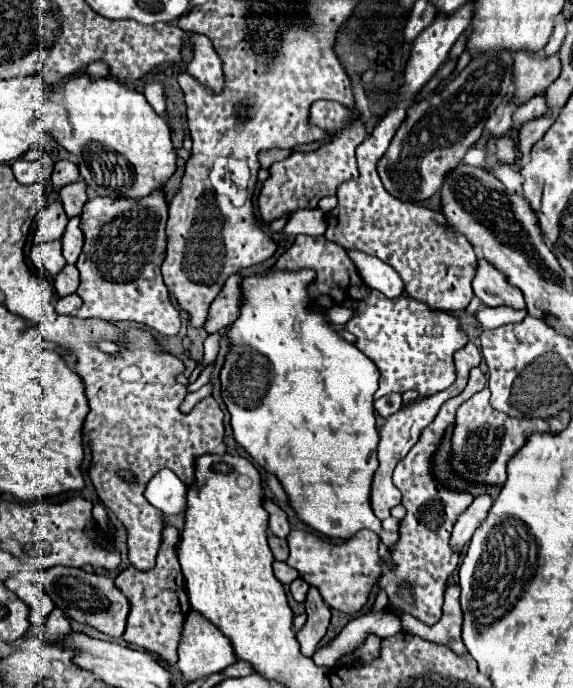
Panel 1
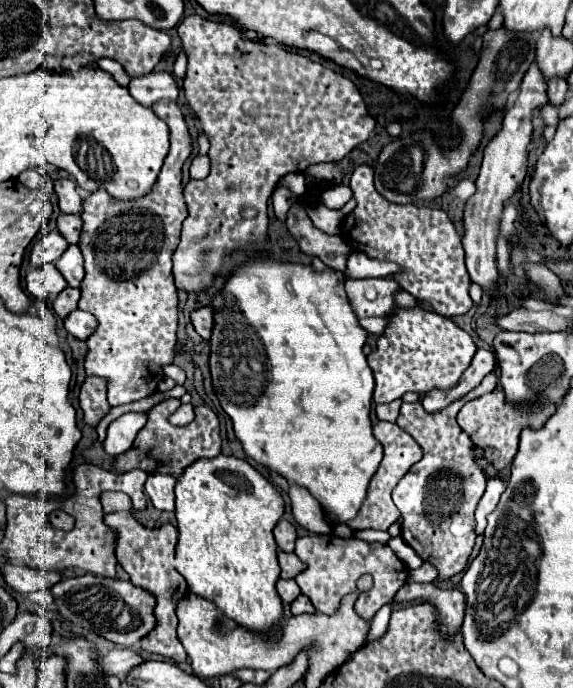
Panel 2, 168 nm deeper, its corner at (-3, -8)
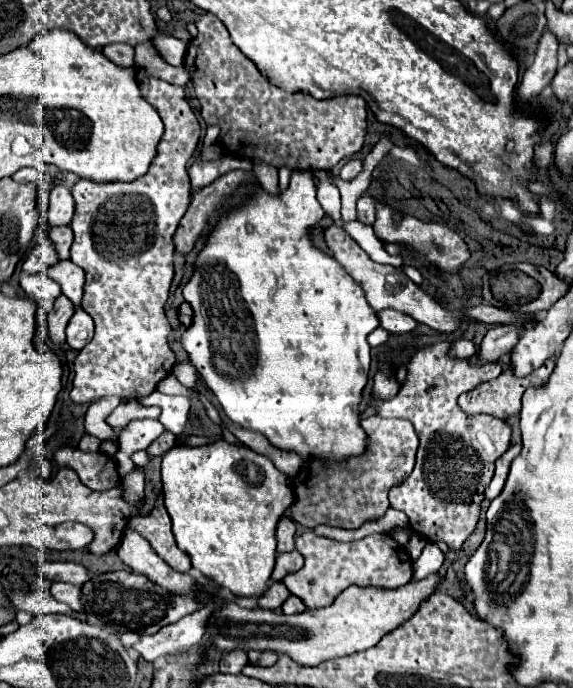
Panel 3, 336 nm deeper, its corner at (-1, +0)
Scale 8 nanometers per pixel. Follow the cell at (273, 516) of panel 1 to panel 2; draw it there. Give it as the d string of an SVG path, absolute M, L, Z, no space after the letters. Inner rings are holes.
M280 519L278 525L274 527L274 537L276 543L280 547L280 551L292 553L294 551L294 541L296 541L296 529L292 523L288 523L286 519Z

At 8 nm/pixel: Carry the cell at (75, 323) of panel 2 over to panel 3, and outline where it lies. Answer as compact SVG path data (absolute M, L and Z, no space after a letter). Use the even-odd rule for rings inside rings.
M78 307L72 315L72 319L68 321L66 341L72 349L80 351L92 337L94 337L94 321L90 319L90 315L84 309Z

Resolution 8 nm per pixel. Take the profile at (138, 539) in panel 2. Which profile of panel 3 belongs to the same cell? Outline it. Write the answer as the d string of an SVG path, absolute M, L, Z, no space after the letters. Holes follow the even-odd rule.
M156 507L146 517L142 517L142 515L132 517L128 523L128 529L138 531L152 545L156 555L162 557L172 569L176 569L180 573L186 573L190 569L190 559L186 559L188 555L184 555L176 547L170 515L168 515L166 507Z

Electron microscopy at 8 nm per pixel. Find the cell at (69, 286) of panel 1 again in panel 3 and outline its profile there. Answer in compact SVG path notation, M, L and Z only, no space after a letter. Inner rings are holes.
M60 295L60 297L54 301L52 311L46 315L46 319L48 319L48 337L50 337L50 341L52 341L56 347L66 339L64 329L66 329L66 325L68 325L68 321L70 321L70 317L72 317L74 311L76 311L74 303L70 303L70 301L66 299L66 295Z

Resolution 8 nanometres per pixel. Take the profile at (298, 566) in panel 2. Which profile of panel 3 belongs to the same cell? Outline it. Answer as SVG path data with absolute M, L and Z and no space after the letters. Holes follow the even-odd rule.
M290 551L290 553L278 553L276 559L276 567L272 573L272 581L280 581L284 579L284 575L298 571L304 565L304 557L298 551Z

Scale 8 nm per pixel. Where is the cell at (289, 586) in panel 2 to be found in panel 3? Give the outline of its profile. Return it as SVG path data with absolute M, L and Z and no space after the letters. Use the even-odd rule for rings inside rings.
M274 581L270 585L270 589L258 597L258 607L264 607L264 609L278 609L286 597L290 597L290 591L286 591L286 585L282 585L280 581Z

